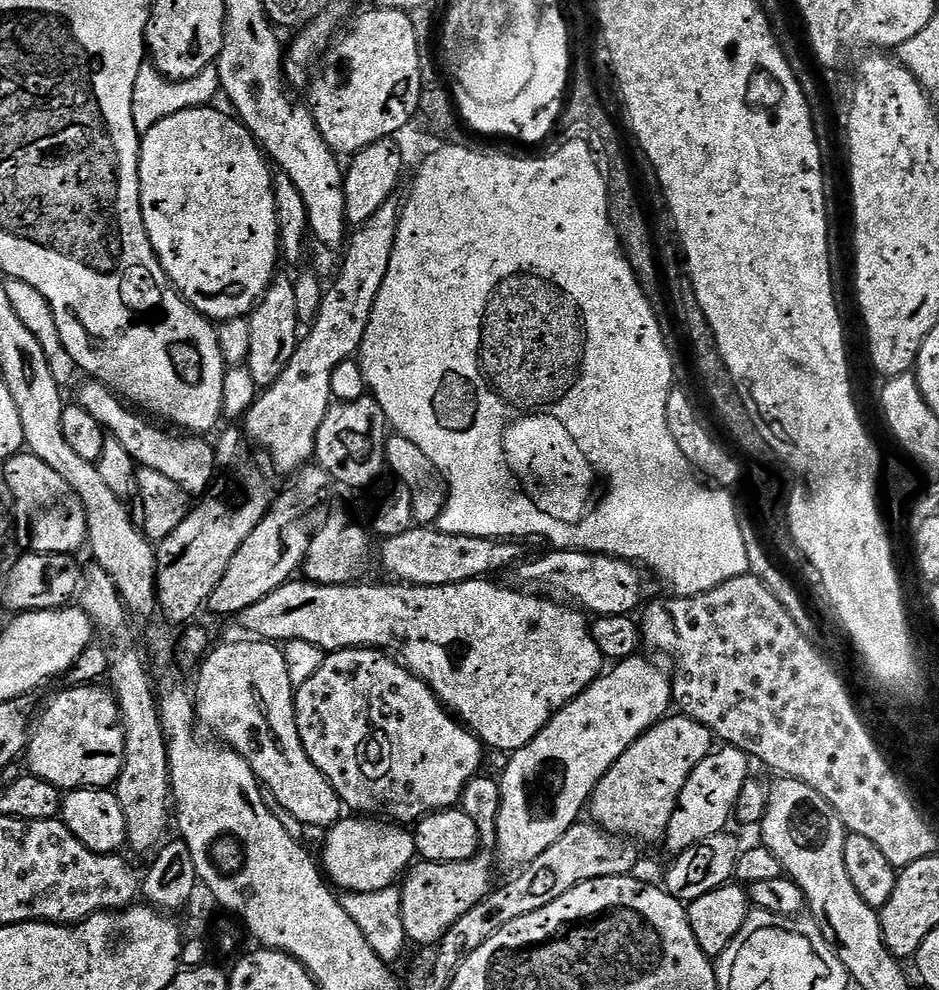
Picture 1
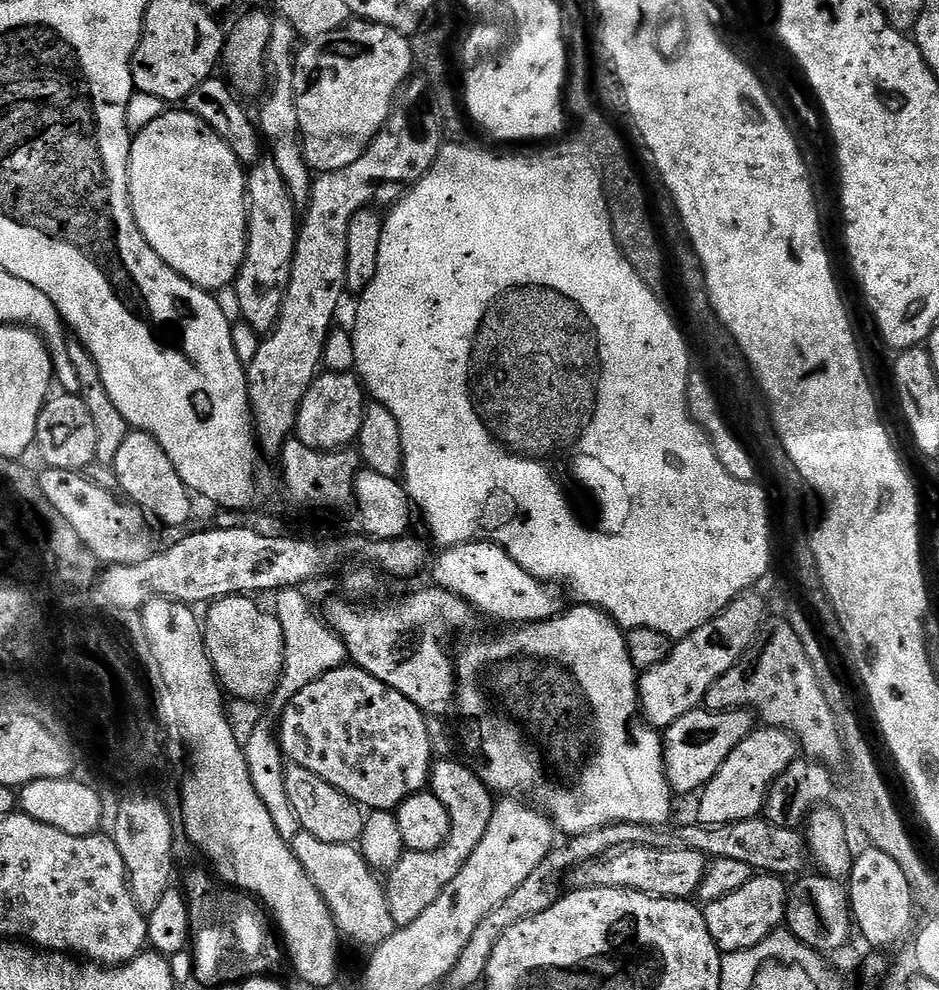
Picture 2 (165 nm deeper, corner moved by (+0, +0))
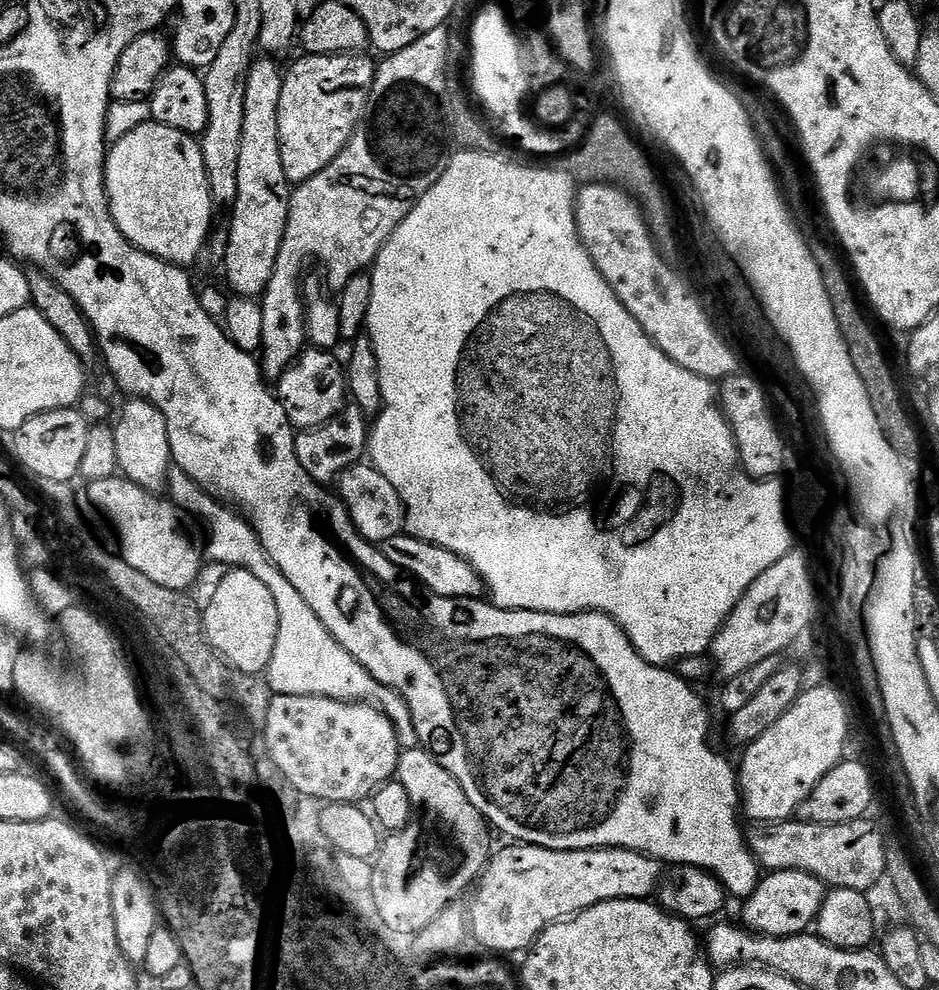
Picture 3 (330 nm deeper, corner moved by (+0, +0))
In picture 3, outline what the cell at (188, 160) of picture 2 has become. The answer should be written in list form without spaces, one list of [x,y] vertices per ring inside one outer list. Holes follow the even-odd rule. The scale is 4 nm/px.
[[[151,122],[138,126],[107,149],[102,179],[108,193],[108,211],[112,213],[112,221],[135,248],[177,266],[189,266],[202,256],[212,235],[214,209],[197,137]]]

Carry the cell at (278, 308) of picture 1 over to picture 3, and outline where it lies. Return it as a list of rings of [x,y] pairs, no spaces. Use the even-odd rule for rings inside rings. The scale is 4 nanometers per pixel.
[[[257,58],[246,78],[246,114],[242,117],[242,151],[238,153],[238,198],[230,210],[228,245],[222,267],[231,290],[238,296],[259,298],[270,277],[282,234],[286,234],[290,185],[282,170],[282,150],[278,142],[278,98],[282,98],[282,68],[272,58]]]

